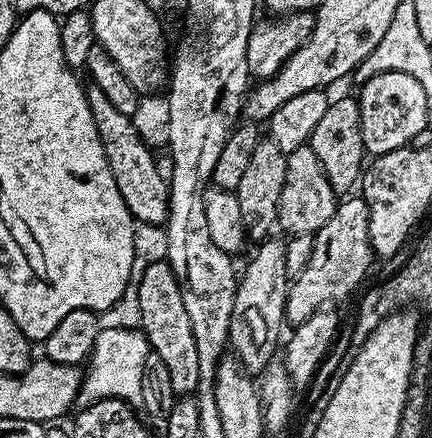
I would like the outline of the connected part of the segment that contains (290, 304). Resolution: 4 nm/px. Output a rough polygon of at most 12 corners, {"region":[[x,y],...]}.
{"region":[[342,199],[289,286],[290,325],[351,295],[375,260],[369,208]]}

